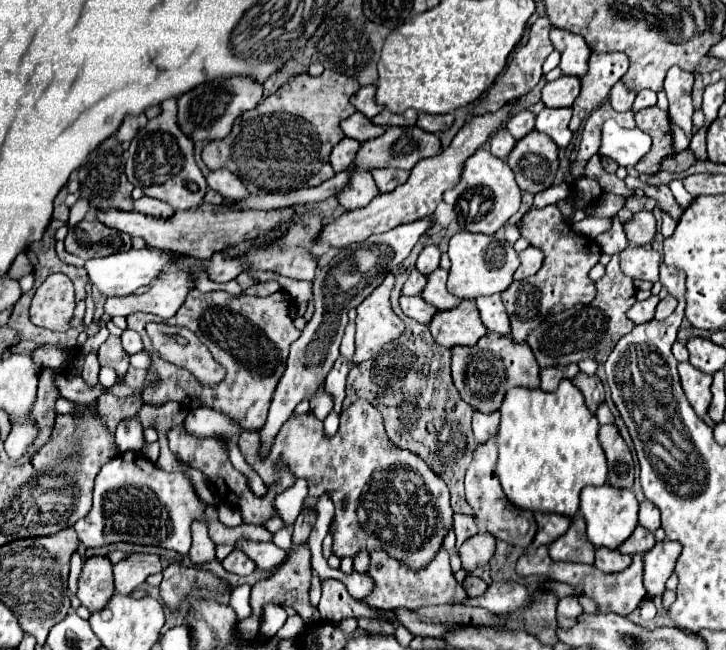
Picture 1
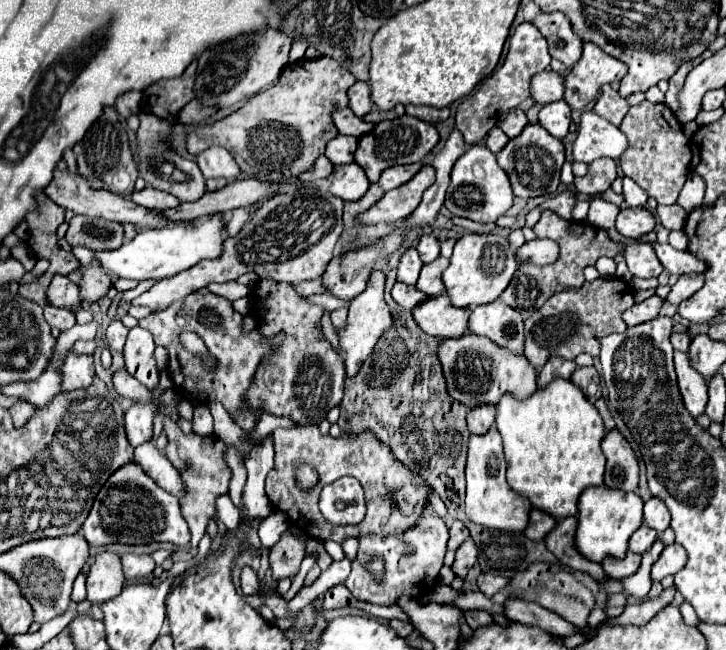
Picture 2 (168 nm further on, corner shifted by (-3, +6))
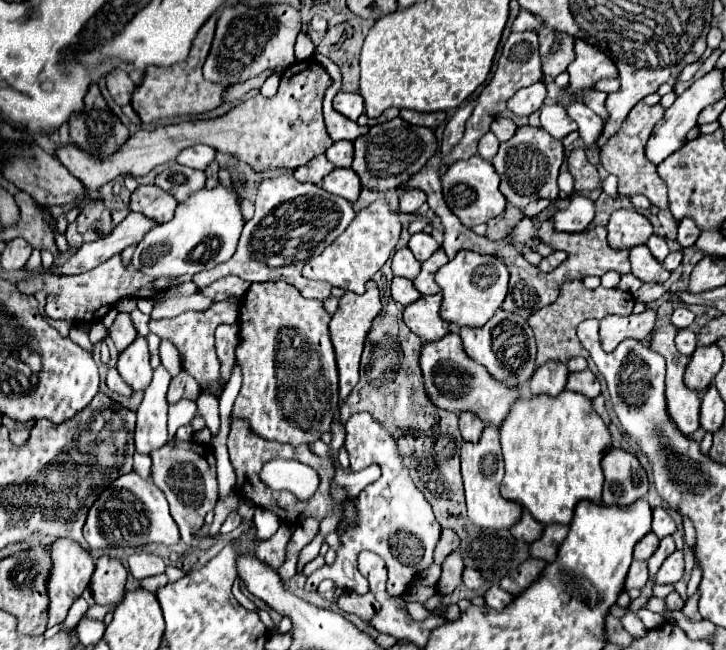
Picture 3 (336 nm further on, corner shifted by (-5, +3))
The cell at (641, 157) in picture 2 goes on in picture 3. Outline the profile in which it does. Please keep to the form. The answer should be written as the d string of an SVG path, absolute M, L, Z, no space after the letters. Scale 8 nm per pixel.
M639 102L633 106L629 112L627 120L623 126L599 148L601 154L601 164L609 174L615 174L619 178L619 194L621 196L633 196L633 194L643 194L649 198L649 202L661 210L669 210L669 198L667 198L667 184L665 180L657 174L657 166L649 162L645 156L645 144L655 128L655 124L663 118L663 108L661 106L647 106L645 102Z

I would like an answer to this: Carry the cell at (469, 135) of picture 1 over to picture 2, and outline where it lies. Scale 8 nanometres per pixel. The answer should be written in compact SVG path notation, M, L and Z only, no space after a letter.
M425 165L411 181L407 181L405 185L391 189L383 195L381 201L377 201L369 211L359 215L359 223L365 225L375 225L381 221L393 223L399 221L407 215L411 215L417 205L421 203L421 195L427 187L431 187L431 183L435 183L435 171L431 165Z

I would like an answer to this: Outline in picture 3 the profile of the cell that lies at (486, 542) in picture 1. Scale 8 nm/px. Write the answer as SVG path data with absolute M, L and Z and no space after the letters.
M455 550L453 554L447 556L447 560L443 562L443 574L441 574L439 584L437 584L441 594L451 594L461 584L463 568L465 568L465 564L463 564L459 550Z

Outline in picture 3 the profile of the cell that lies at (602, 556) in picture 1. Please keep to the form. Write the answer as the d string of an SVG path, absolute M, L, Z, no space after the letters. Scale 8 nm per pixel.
M633 560L631 562L631 568L629 568L629 574L625 578L625 590L643 588L645 582L647 582L647 578L649 578L649 574L647 574L647 562Z

